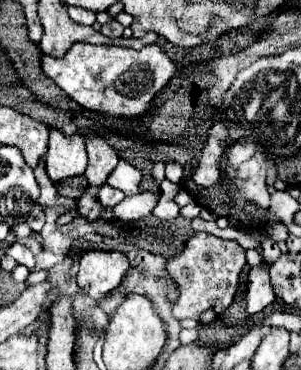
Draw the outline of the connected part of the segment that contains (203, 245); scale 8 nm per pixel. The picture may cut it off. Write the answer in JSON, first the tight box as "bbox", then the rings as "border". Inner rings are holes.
{"bbox":[167,233,245,323],"border":[[[195,233],[189,237],[189,245],[167,265],[169,275],[179,285],[179,299],[173,303],[173,315],[177,319],[195,319],[199,323],[211,323],[233,301],[239,289],[239,275],[245,267],[245,249],[237,241],[225,241],[209,233]]]}

